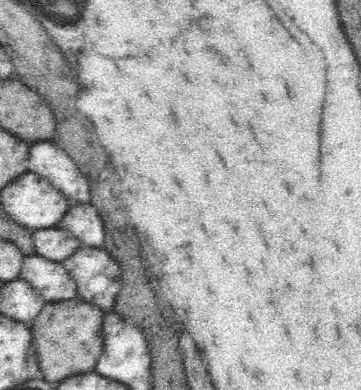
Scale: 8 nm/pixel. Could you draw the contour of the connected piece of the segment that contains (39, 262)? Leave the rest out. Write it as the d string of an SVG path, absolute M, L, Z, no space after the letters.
M34 252L26 255L21 264L19 278L31 284L44 297L46 303L67 301L77 295L77 284L62 262L51 261Z

